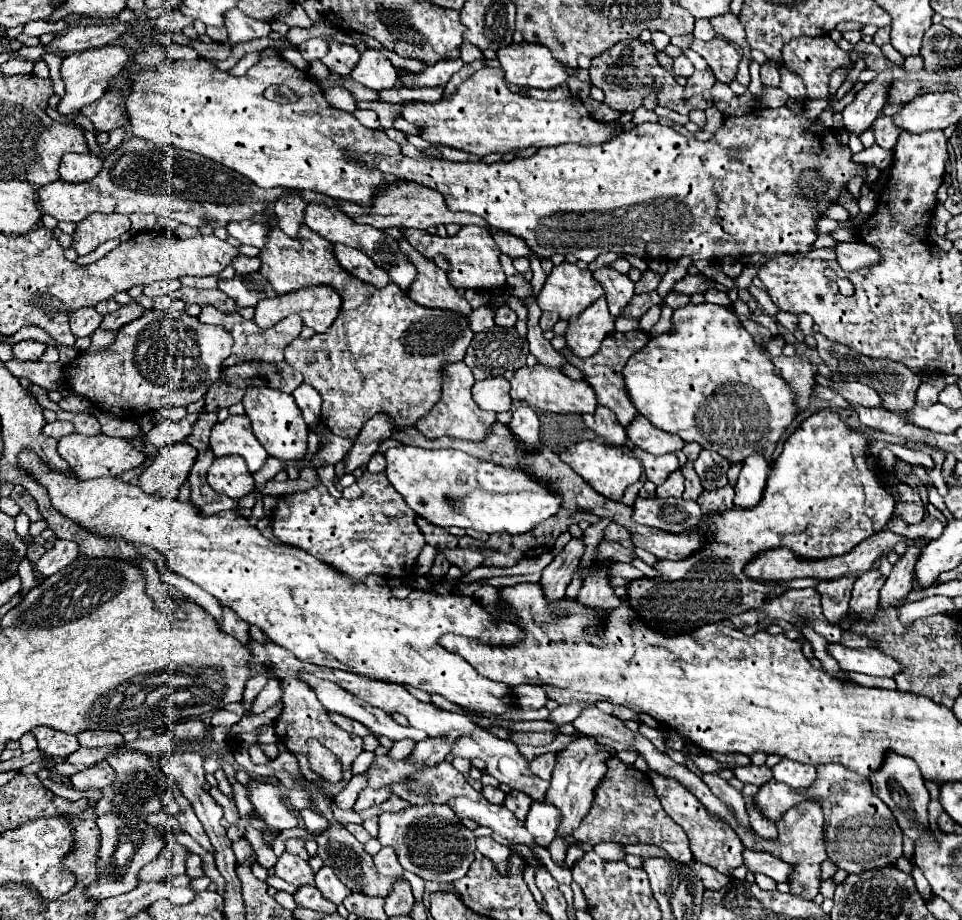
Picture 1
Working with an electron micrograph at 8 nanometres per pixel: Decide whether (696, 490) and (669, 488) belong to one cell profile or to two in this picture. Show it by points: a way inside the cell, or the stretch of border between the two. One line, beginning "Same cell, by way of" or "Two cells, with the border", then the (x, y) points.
Two cells, with the border (681, 470), (685, 478), (685, 490), (682, 497)

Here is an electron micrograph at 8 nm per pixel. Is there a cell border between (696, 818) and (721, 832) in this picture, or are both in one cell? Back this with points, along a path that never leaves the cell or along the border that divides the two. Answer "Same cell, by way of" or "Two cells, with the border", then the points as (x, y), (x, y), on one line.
Same cell, by way of (709, 824)

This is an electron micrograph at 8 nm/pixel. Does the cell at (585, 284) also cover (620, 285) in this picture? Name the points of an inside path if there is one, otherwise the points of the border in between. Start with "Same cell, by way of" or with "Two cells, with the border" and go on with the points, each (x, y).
Two cells, with the border (593, 273), (594, 278), (602, 285), (602, 288), (604, 289), (604, 296)

